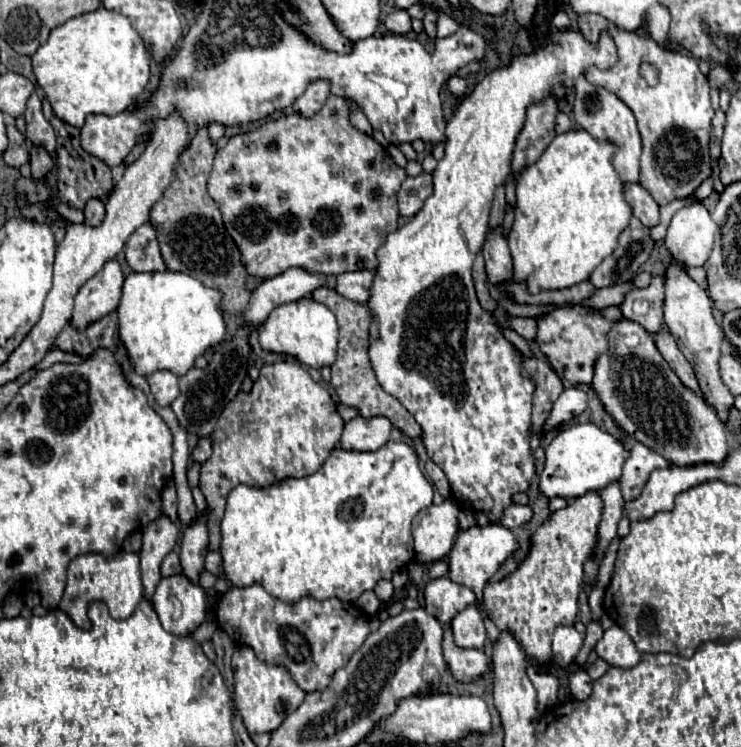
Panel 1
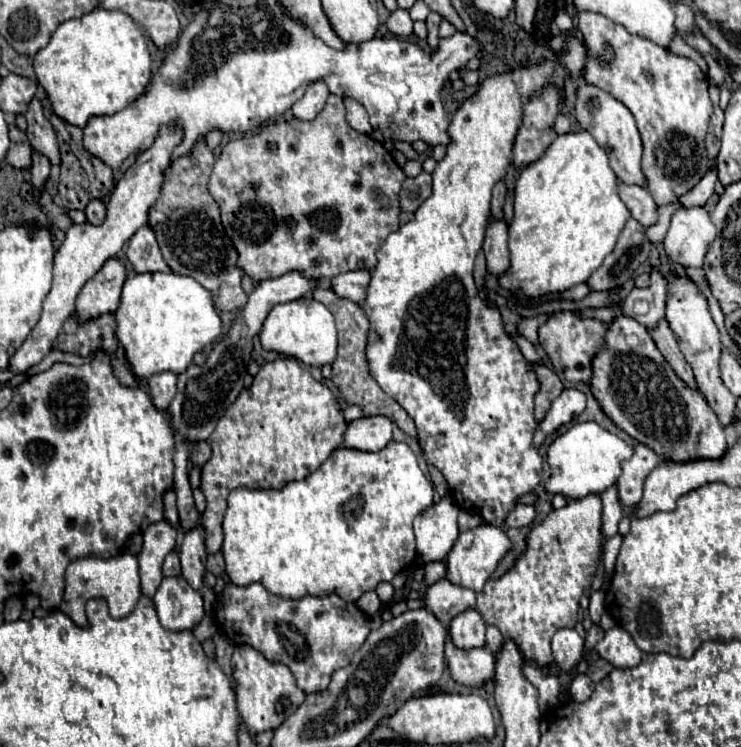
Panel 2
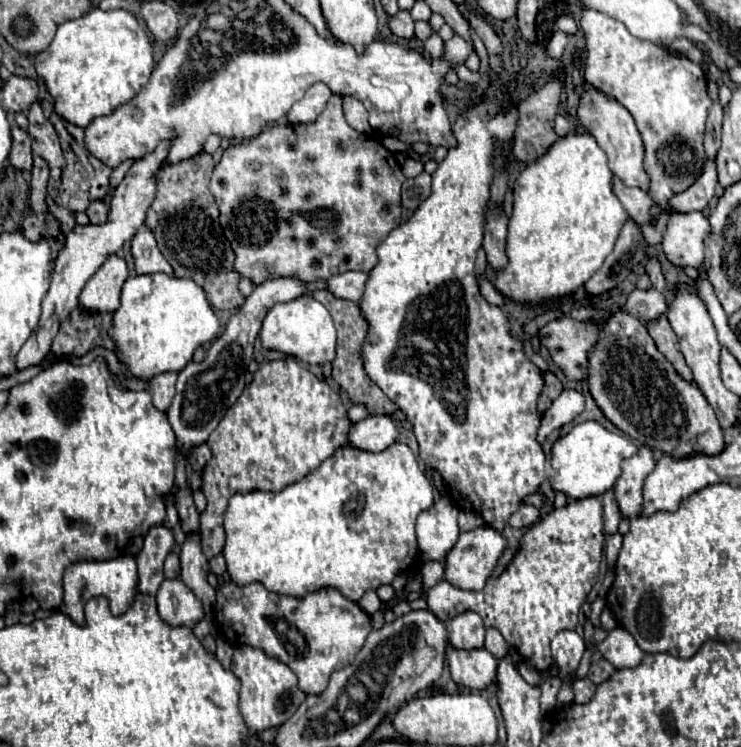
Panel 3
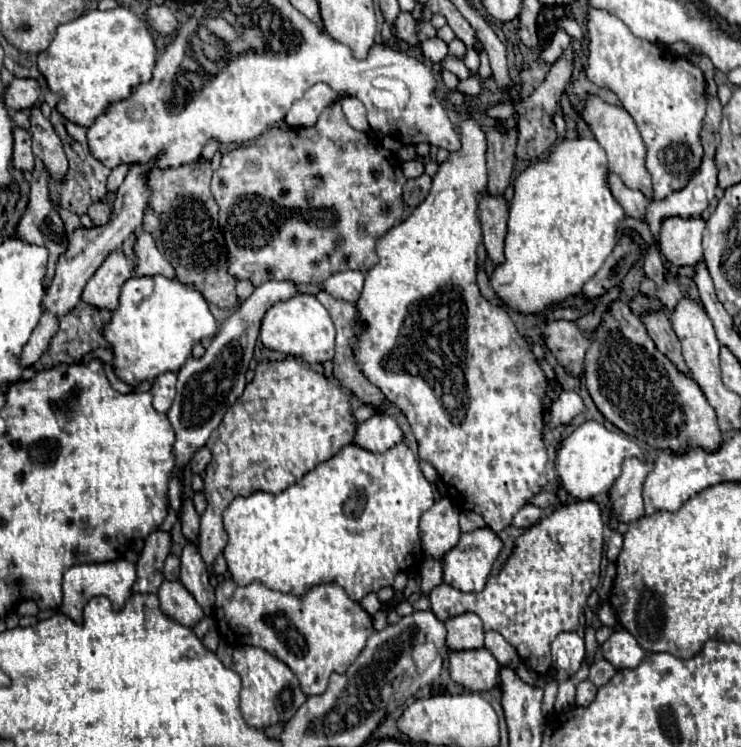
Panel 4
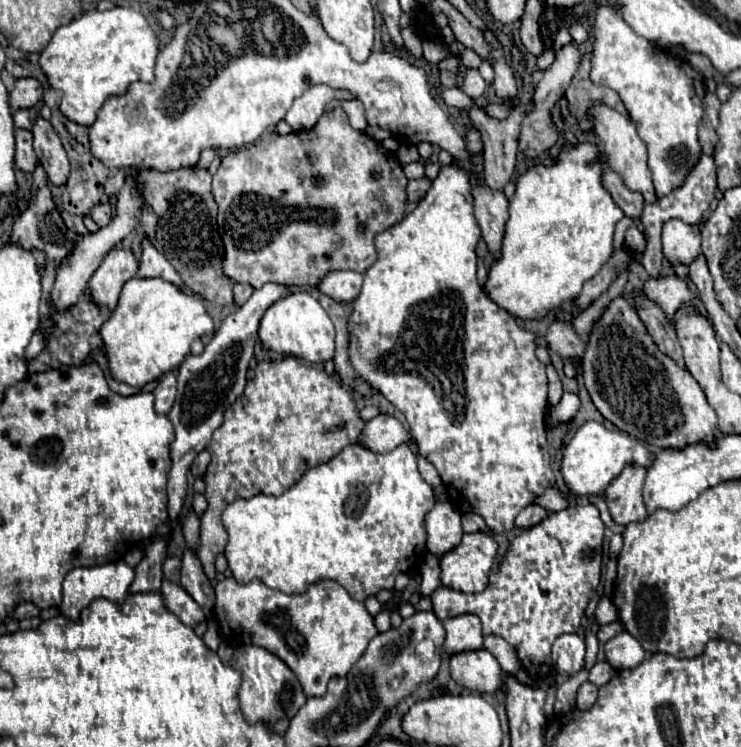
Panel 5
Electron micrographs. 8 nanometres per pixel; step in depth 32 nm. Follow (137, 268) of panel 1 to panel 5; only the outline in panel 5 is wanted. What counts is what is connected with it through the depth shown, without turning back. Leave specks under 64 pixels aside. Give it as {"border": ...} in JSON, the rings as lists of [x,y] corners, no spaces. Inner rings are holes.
{"border":[[[142,236],[142,242],[140,242],[140,248],[142,248],[142,258],[140,258],[140,266],[138,266],[138,276],[140,278],[150,278],[150,276],[160,276],[160,278],[164,278],[164,280],[168,280],[168,282],[174,282],[174,284],[180,284],[182,288],[184,288],[184,284],[182,284],[182,280],[180,280],[180,276],[178,276],[178,272],[172,268],[172,264],[152,246],[152,242],[150,242],[150,238],[148,236]]]}

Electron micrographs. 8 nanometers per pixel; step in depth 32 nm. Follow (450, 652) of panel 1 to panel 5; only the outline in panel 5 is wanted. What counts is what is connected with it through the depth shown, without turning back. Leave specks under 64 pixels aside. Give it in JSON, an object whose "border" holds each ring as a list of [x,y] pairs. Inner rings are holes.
{"border":[[[484,648],[472,652],[458,652],[450,656],[452,678],[472,692],[496,692],[502,688],[504,674],[498,660]]]}

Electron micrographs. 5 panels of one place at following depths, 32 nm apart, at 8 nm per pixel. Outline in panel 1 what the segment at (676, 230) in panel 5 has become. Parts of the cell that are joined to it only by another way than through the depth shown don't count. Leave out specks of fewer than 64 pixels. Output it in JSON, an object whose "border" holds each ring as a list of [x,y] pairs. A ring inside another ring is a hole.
{"border":[[[702,202],[678,210],[668,226],[666,248],[686,266],[702,266],[712,252],[716,222]]]}

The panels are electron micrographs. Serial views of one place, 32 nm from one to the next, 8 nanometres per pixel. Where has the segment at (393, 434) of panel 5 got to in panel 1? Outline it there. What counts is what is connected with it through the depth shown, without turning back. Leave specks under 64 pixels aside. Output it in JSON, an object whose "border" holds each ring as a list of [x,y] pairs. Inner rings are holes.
{"border":[[[384,416],[374,418],[352,418],[344,422],[344,430],[340,436],[340,448],[356,450],[356,452],[372,452],[382,448],[390,440],[392,424]]]}

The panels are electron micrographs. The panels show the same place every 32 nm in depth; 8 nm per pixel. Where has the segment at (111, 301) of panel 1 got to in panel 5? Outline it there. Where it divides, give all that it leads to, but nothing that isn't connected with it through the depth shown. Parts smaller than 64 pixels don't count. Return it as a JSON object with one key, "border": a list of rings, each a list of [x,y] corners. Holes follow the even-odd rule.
{"border":[[[114,248],[90,278],[86,294],[94,304],[114,310],[118,306],[118,296],[124,282],[136,276],[136,268],[138,260],[130,250]]]}

